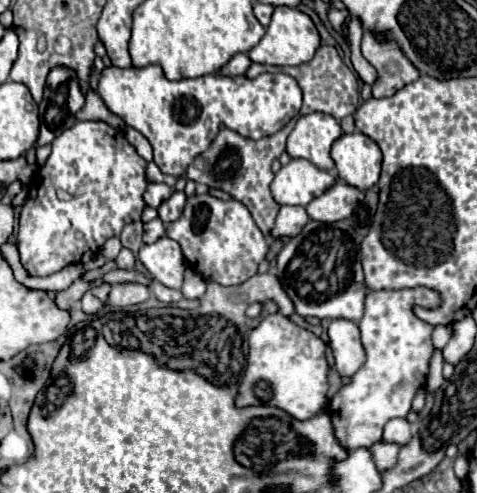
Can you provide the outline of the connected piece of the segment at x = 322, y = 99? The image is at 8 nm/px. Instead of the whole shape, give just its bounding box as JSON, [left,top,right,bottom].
[248,46,360,120]

